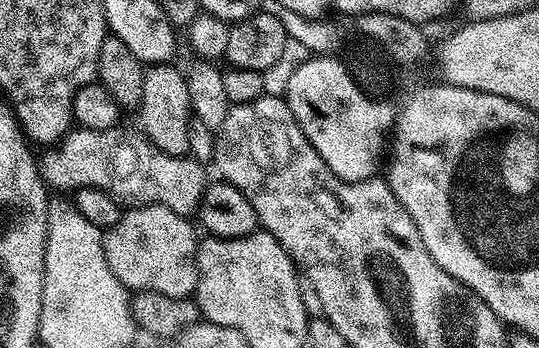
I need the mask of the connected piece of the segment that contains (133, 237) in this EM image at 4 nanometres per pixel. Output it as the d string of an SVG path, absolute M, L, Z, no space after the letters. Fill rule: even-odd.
M160 204L128 207L123 217L113 227L106 229L103 237L105 262L109 262L109 270L113 270L117 282L121 282L123 287L132 293L152 292L165 294L169 298L178 300L194 297L199 277L199 271L195 265L195 256L199 253L199 240L191 229L191 223L188 217L177 214Z

